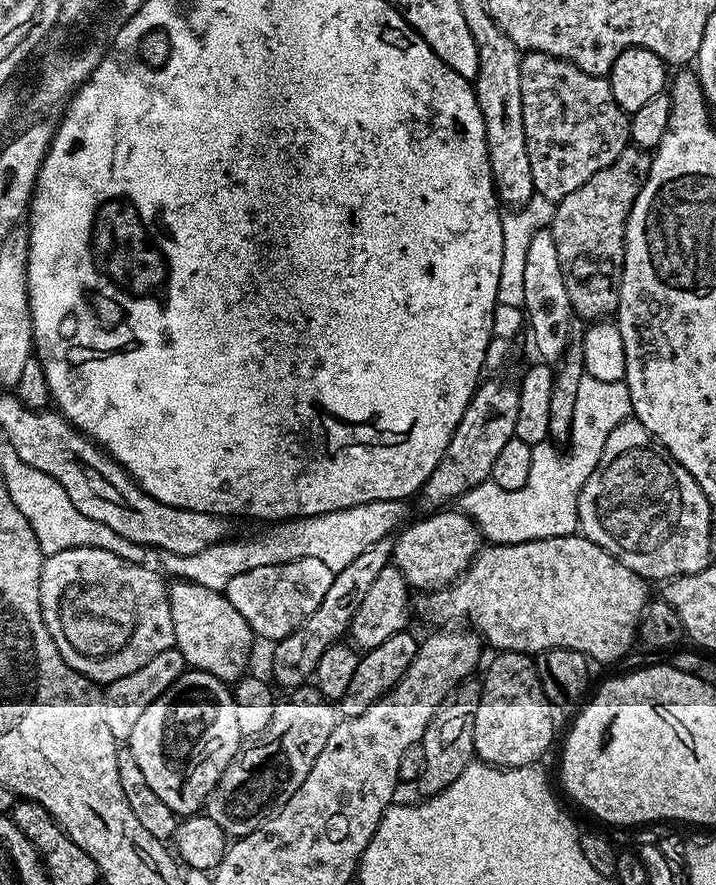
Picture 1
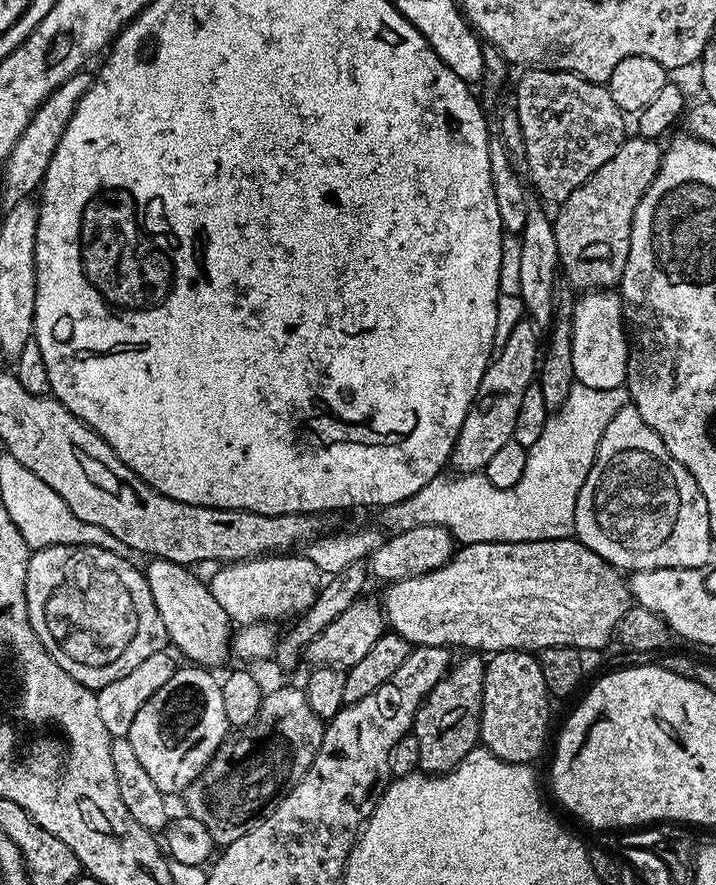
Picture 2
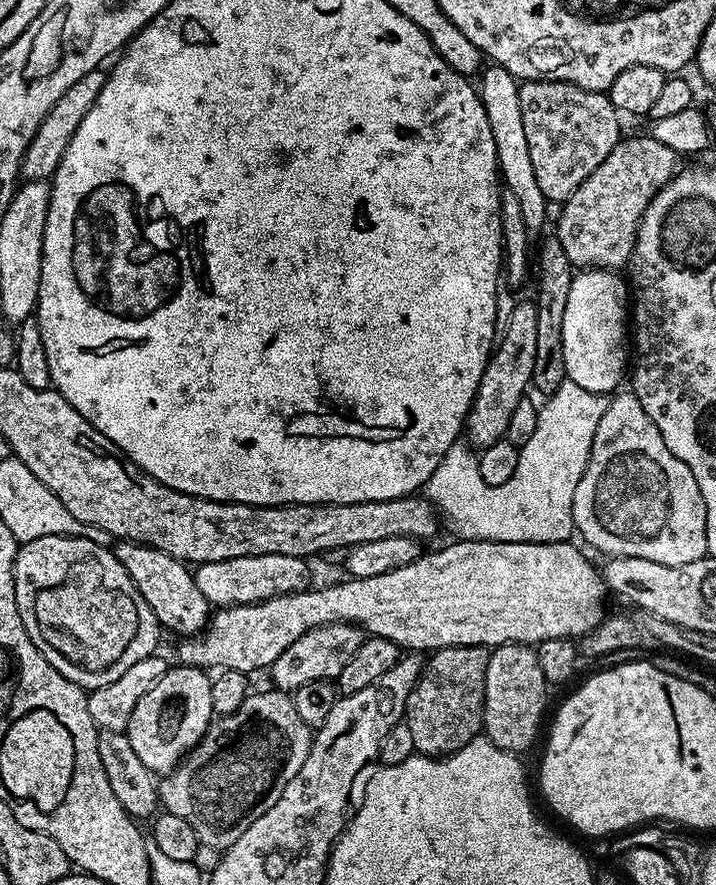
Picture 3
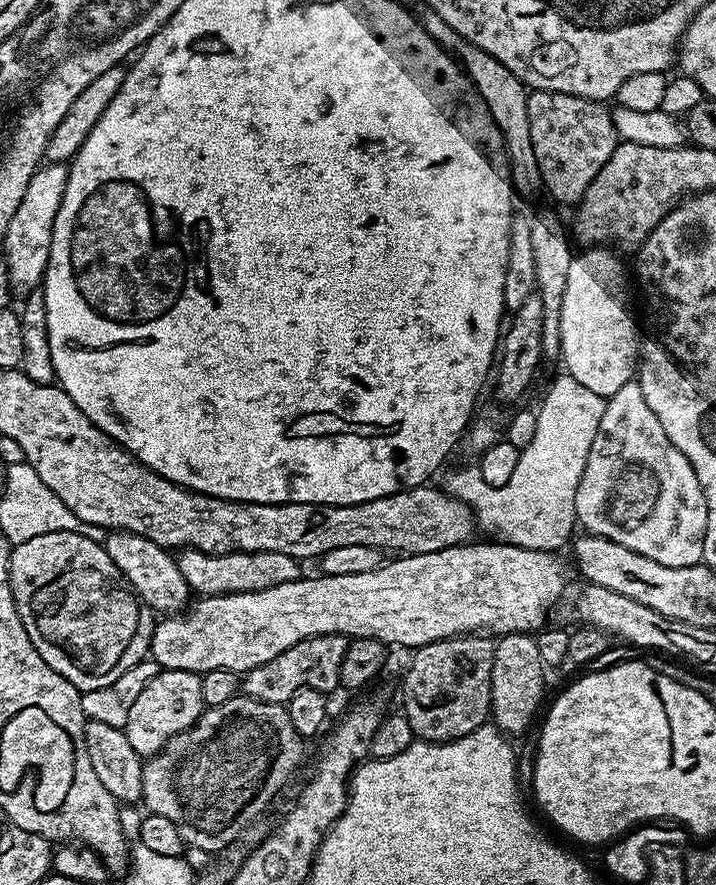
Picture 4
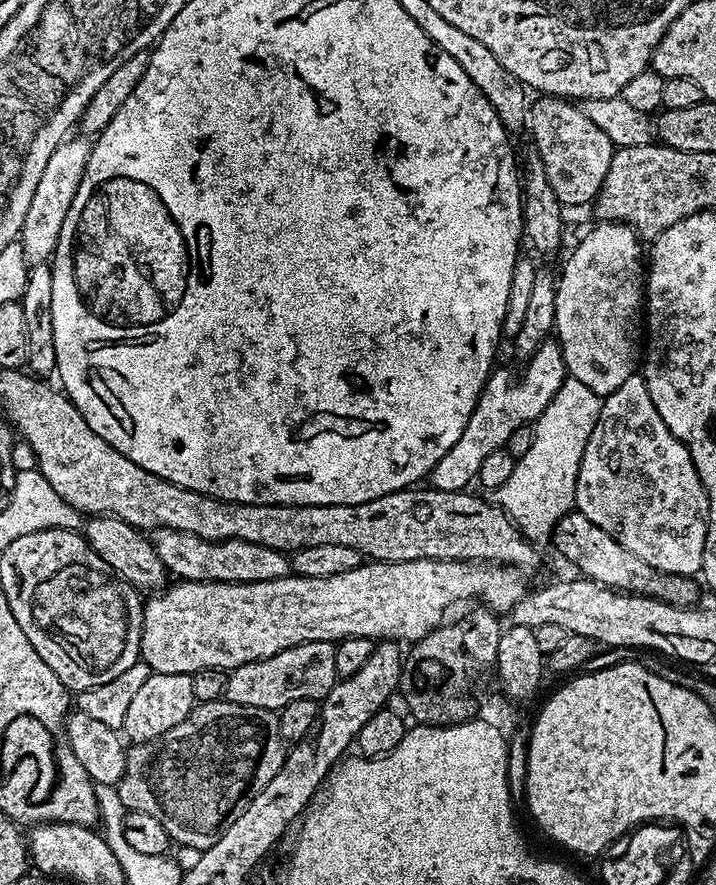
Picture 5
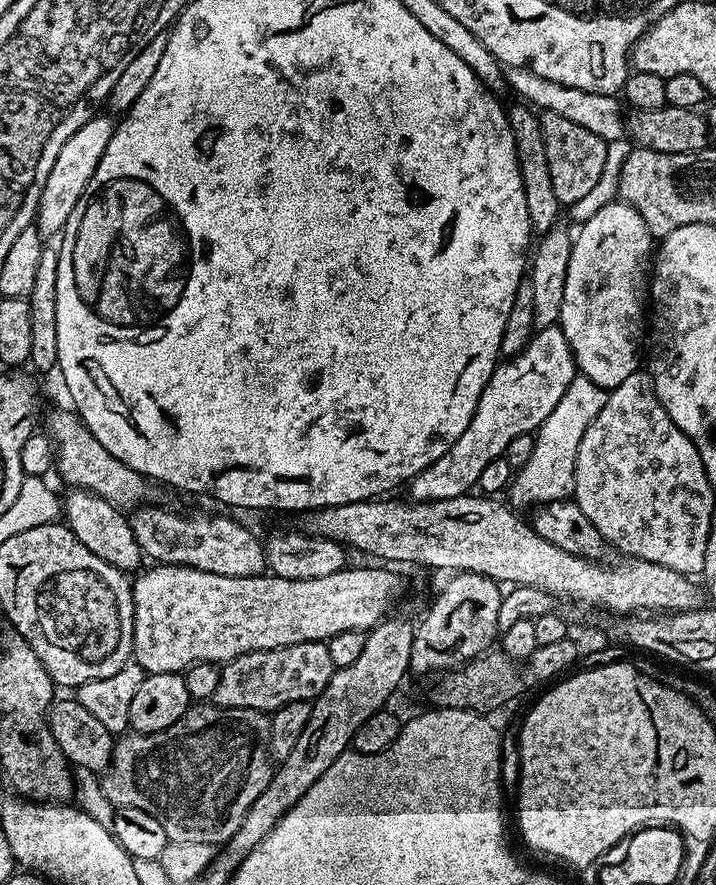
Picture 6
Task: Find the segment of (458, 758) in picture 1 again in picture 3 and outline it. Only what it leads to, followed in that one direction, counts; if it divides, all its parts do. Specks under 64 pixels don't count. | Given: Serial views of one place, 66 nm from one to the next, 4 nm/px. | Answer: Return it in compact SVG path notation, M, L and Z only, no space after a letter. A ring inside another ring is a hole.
M475 644L469 648L442 648L427 657L428 664L426 660L416 689L408 695L406 709L406 723L419 755L433 758L451 756L468 745L474 737L481 735L484 727L484 687L489 655L489 649Z

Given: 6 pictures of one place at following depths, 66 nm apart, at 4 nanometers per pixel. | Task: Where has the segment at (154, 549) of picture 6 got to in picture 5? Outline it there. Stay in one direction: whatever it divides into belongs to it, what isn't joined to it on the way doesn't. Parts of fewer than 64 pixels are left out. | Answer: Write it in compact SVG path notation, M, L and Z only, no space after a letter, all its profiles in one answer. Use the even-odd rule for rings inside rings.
M156 530L151 533L152 545L158 558L162 558L164 568L180 580L209 580L210 582L230 582L249 584L266 582L289 575L290 560L285 553L270 546L258 546L245 540L203 540L194 534Z

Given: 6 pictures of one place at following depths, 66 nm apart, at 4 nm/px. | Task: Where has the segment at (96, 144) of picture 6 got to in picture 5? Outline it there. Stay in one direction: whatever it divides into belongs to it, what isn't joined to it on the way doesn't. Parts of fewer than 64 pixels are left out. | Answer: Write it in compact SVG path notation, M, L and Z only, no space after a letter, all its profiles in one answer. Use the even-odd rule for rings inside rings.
M65 138L56 147L54 154L50 154L50 162L46 162L46 170L42 170L42 179L34 189L30 210L26 210L26 222L22 222L18 242L26 254L29 265L47 264L56 253L58 238L62 234L62 222L66 222L70 202L74 202L74 194L78 194L78 186L82 182L86 162L92 153L92 144L87 139L72 139Z

